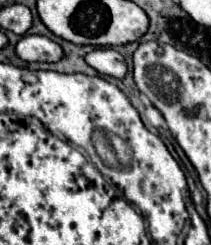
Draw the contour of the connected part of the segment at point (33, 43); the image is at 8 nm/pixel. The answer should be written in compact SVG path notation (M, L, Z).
M26 35L18 41L16 53L22 61L36 61L36 63L56 63L64 57L64 51L58 43L42 35Z

